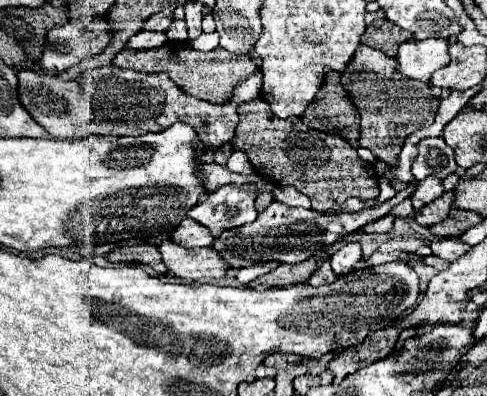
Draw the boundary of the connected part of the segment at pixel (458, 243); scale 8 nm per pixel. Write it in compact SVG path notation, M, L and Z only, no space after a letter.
M446 238L446 240L434 240L430 242L430 248L432 252L442 258L442 260L448 260L448 262L454 262L458 260L462 254L466 254L470 250L468 244L464 244L460 238Z

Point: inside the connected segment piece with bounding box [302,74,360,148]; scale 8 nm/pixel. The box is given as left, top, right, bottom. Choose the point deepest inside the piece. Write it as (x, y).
(333, 111)

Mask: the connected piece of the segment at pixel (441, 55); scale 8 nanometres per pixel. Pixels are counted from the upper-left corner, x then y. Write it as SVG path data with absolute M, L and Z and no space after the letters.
M428 38L422 42L410 40L400 44L396 70L408 78L428 82L436 70L448 64L450 64L450 56L448 56L446 38Z

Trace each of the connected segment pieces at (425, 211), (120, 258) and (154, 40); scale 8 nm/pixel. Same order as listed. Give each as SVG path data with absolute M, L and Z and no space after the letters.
M452 192L442 194L438 200L434 200L428 206L424 206L420 212L416 212L414 220L418 224L422 224L422 226L434 226L434 224L442 222L448 216L448 212L450 212L452 206L454 206L454 194Z
M140 244L140 246L122 246L122 248L116 248L114 252L110 252L106 256L110 262L116 262L116 264L158 264L162 262L160 258L160 252L156 246L150 246L150 244Z
M138 32L134 34L126 44L132 50L152 50L152 48L160 48L166 42L166 34L164 32Z

